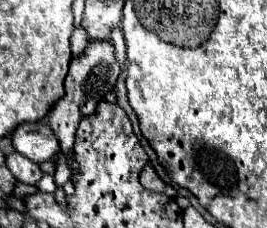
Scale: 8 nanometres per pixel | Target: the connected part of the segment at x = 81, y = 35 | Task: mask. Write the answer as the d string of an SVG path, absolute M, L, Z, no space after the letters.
M74 26L72 32L72 54L80 54L80 50L84 50L88 42L88 32L82 26Z

